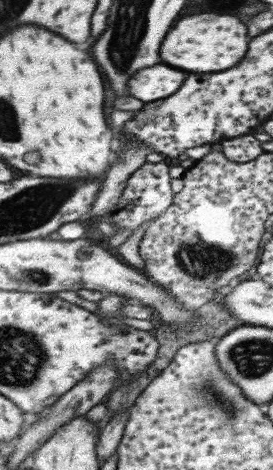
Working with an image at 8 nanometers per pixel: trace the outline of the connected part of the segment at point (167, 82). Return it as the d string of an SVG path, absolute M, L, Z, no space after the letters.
M155 65L149 69L141 69L141 73L132 77L129 81L129 92L145 103L160 101L172 97L181 87L183 79L183 71L177 71L169 65Z

